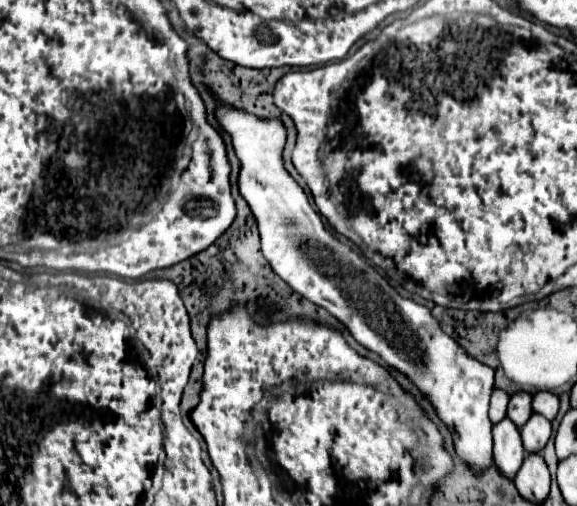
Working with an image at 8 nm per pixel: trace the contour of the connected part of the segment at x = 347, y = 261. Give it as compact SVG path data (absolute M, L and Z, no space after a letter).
M217 104L215 118L219 126L231 136L235 156L241 162L239 170L239 192L249 204L257 226L261 234L261 252L275 270L295 292L305 296L307 300L323 306L329 314L333 314L337 320L341 320L349 332L355 336L359 344L365 348L377 352L389 366L405 372L417 388L427 394L427 398L437 408L441 420L451 428L457 456L473 466L475 472L481 472L489 466L491 448L493 448L493 436L491 436L491 420L489 420L489 398L495 386L495 370L485 366L483 362L475 360L467 354L461 344L445 334L441 330L439 320L431 314L431 310L423 304L417 304L411 298L403 298L389 280L379 274L369 260L353 250L349 244L341 242L341 238L329 230L321 218L321 214L311 206L307 192L293 180L293 176L287 172L283 164L283 148L287 142L287 128L281 120L261 118L253 116L249 112L243 112L241 108L229 106L229 104Z

